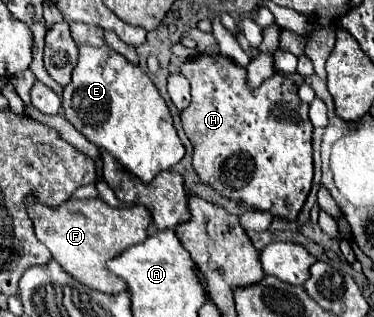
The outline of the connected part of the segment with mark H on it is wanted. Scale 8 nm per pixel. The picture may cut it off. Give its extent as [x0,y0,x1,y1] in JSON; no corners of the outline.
[181,54,313,220]

